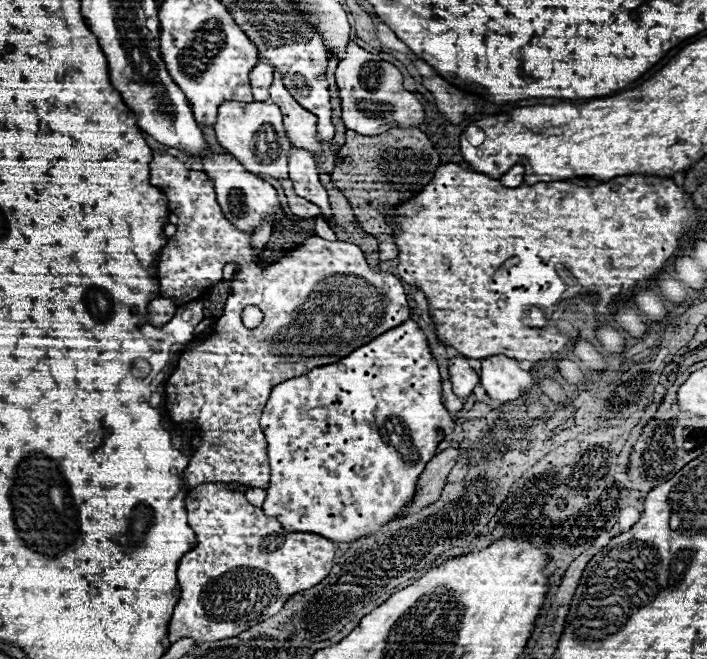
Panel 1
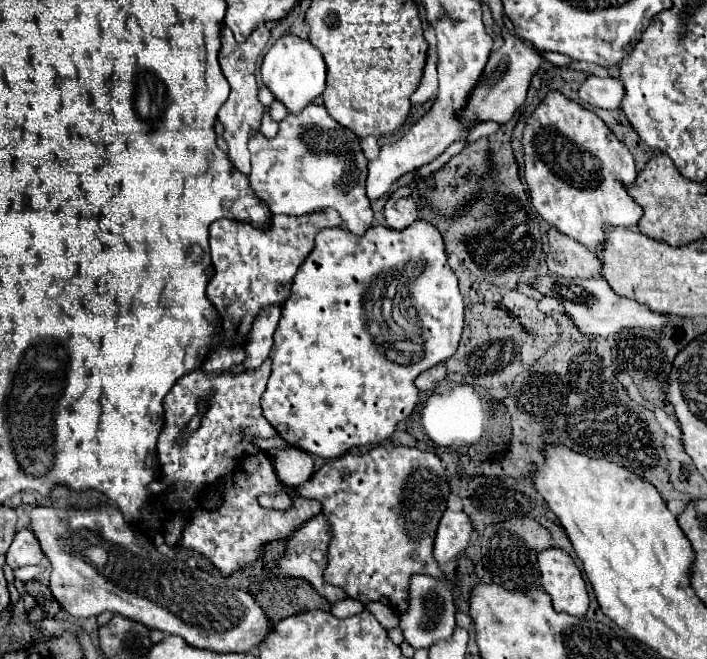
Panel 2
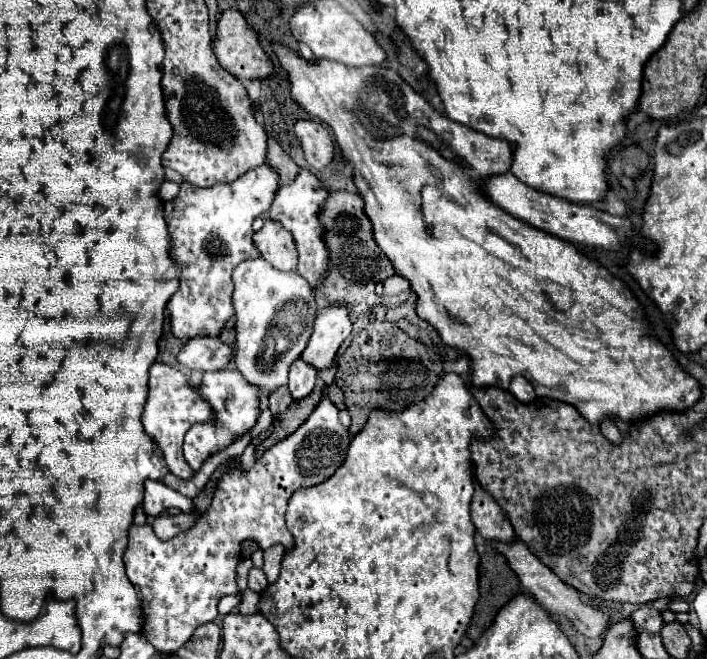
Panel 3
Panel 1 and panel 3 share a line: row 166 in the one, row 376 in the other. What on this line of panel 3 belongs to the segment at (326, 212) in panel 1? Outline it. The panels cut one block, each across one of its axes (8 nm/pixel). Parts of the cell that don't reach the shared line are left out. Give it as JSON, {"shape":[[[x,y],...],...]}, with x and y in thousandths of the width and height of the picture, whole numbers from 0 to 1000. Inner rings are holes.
{"shape":[[[427,543],[416,546],[416,552],[410,552],[410,583],[407,583],[413,604],[416,607],[433,604],[444,589],[447,571],[450,571],[450,561],[441,552],[430,549]]]}

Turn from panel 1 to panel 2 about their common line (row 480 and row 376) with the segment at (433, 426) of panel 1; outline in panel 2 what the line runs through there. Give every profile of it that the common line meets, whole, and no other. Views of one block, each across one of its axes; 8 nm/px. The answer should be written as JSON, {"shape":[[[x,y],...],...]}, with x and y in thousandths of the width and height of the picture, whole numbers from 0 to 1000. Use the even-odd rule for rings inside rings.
{"shape":[[[588,334],[574,349],[554,349],[546,343],[526,343],[515,358],[495,355],[487,346],[461,346],[450,352],[444,382],[427,398],[427,407],[421,407],[421,416],[416,419],[413,446],[399,464],[399,480],[393,489],[393,498],[388,504],[388,525],[385,525],[385,568],[379,577],[379,589],[371,601],[371,625],[373,634],[390,649],[390,656],[416,680],[433,683],[438,689],[455,692],[455,695],[478,695],[498,677],[512,674],[540,674],[549,668],[560,643],[580,631],[586,616],[591,613],[591,589],[586,586],[586,577],[594,564],[628,549],[634,540],[639,540],[648,528],[651,510],[653,510],[653,492],[656,492],[656,458],[653,446],[648,440],[648,422],[642,410],[634,401],[628,364],[608,337]]]}

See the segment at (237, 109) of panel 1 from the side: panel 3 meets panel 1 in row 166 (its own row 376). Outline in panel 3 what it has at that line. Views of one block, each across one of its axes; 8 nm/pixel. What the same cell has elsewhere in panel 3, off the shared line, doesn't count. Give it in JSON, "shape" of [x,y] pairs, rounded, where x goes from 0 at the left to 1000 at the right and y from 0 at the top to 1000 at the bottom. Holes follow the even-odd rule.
{"shape":[[[371,392],[348,395],[331,410],[331,470],[334,470],[334,558],[368,592],[388,595],[393,586],[407,583],[410,552],[430,534],[438,513],[438,498],[447,480],[444,443],[419,413],[396,413]]]}

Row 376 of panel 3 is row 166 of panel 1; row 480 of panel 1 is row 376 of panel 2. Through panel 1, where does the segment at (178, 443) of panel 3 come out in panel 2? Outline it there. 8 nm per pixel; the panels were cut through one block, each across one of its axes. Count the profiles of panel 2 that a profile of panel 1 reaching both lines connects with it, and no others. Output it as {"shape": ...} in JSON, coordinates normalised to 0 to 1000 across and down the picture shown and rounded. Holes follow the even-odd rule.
{"shape":[[[379,543],[365,561],[351,561],[342,568],[328,568],[328,564],[311,564],[311,568],[291,568],[283,561],[274,561],[263,571],[257,571],[257,577],[252,577],[252,583],[246,583],[243,595],[235,601],[232,607],[232,631],[235,631],[235,643],[232,653],[223,665],[223,698],[226,698],[226,713],[229,713],[229,728],[232,731],[246,731],[246,741],[232,753],[229,765],[223,765],[223,771],[229,768],[238,777],[249,777],[249,759],[260,759],[263,765],[272,759],[272,765],[277,765],[283,747],[289,737],[300,734],[300,731],[314,731],[311,747],[317,753],[317,765],[314,771],[303,774],[303,777],[291,777],[286,771],[272,771],[269,774],[269,789],[260,798],[255,825],[263,832],[274,832],[277,838],[289,841],[314,871],[328,871],[331,865],[337,865],[349,856],[354,856],[365,847],[365,835],[388,819],[402,819],[407,816],[419,801],[424,801],[433,789],[438,789],[441,783],[453,780],[453,765],[444,759],[427,759],[419,753],[416,741],[402,737],[388,713],[385,704],[379,698],[379,692],[371,683],[362,683],[356,668],[359,662],[371,662],[371,665],[382,665],[392,660],[389,649],[373,637],[371,622],[368,622],[368,604],[376,592],[376,580],[382,571],[382,552],[385,546]],[[280,604],[291,607],[291,625],[286,634],[286,646],[280,653],[266,653],[266,631],[274,631],[280,625]],[[255,668],[255,674],[252,674]],[[331,683],[342,683],[339,692],[331,689]],[[390,747],[407,747],[413,756],[413,771],[407,774],[373,774],[371,768],[365,768],[365,753],[368,750],[390,750]]]}

